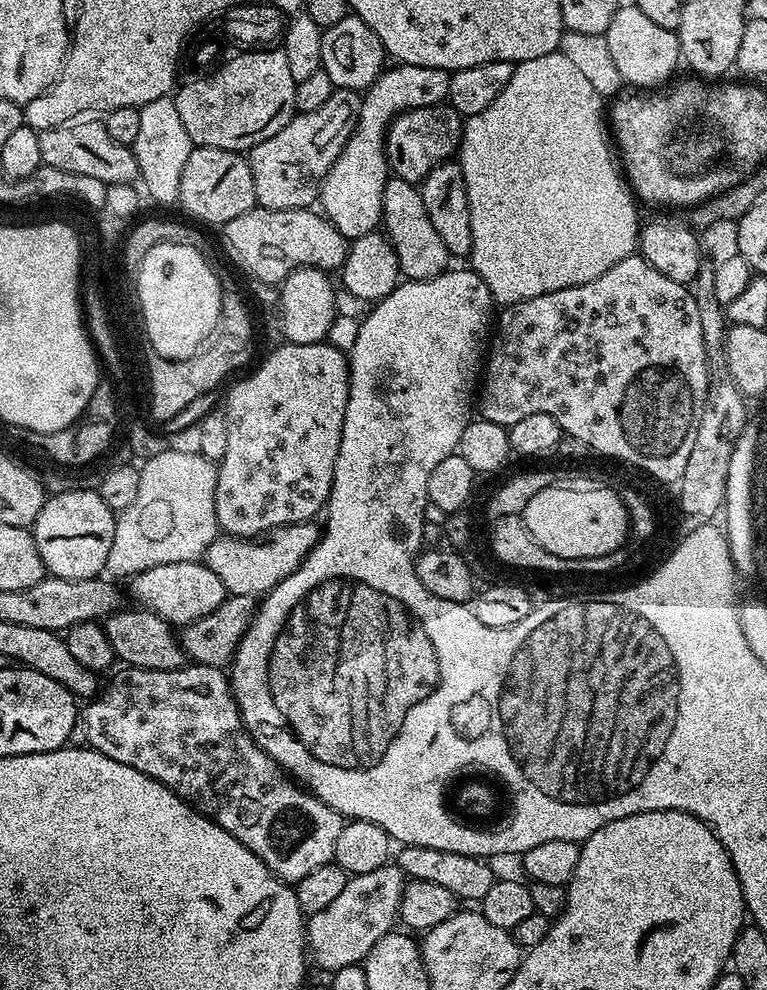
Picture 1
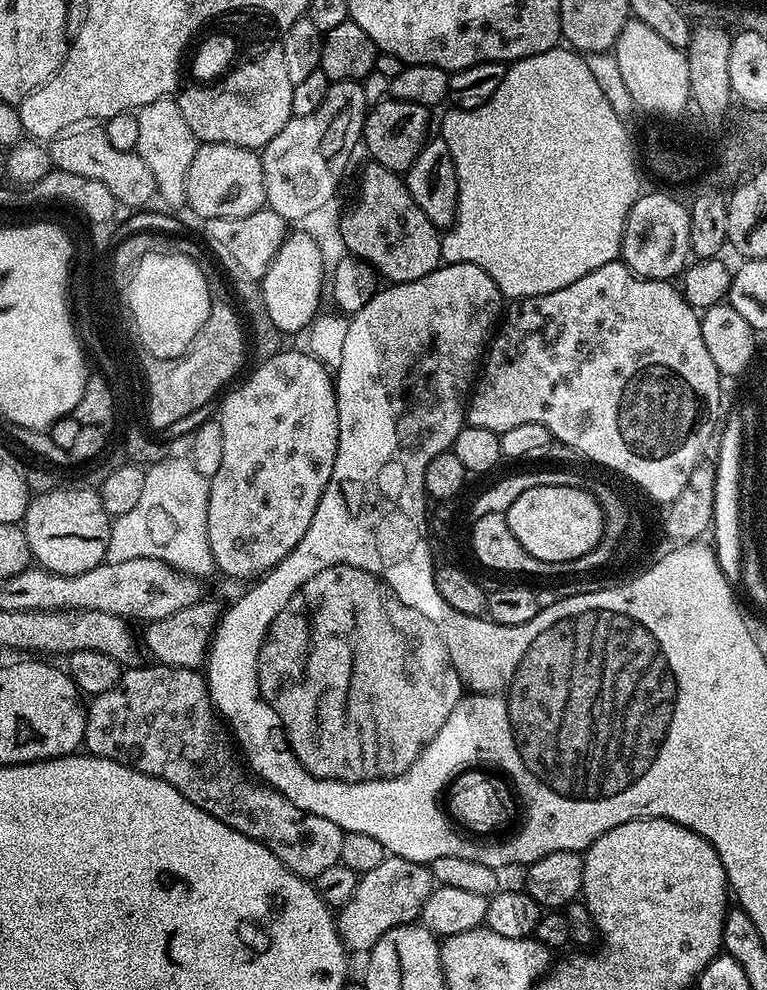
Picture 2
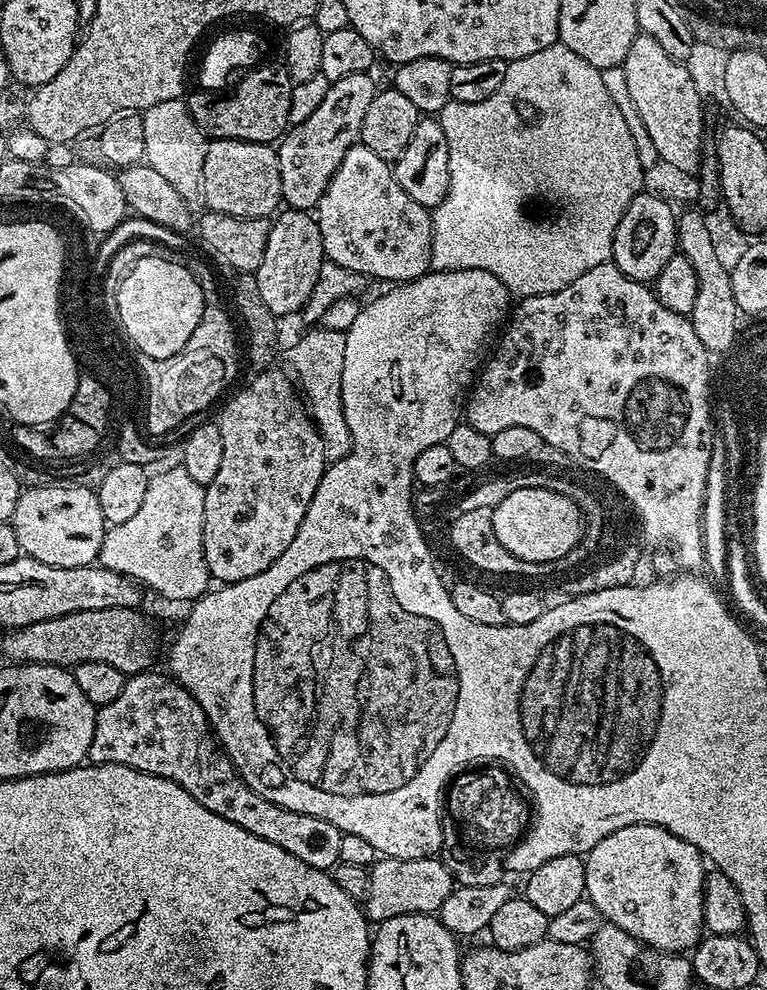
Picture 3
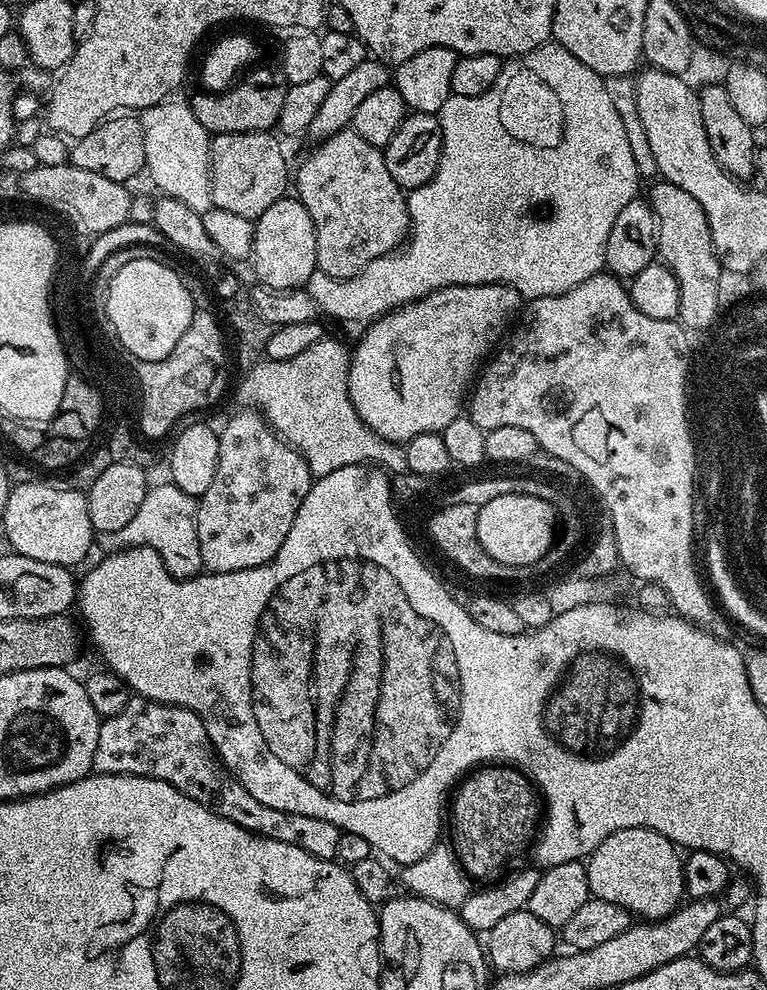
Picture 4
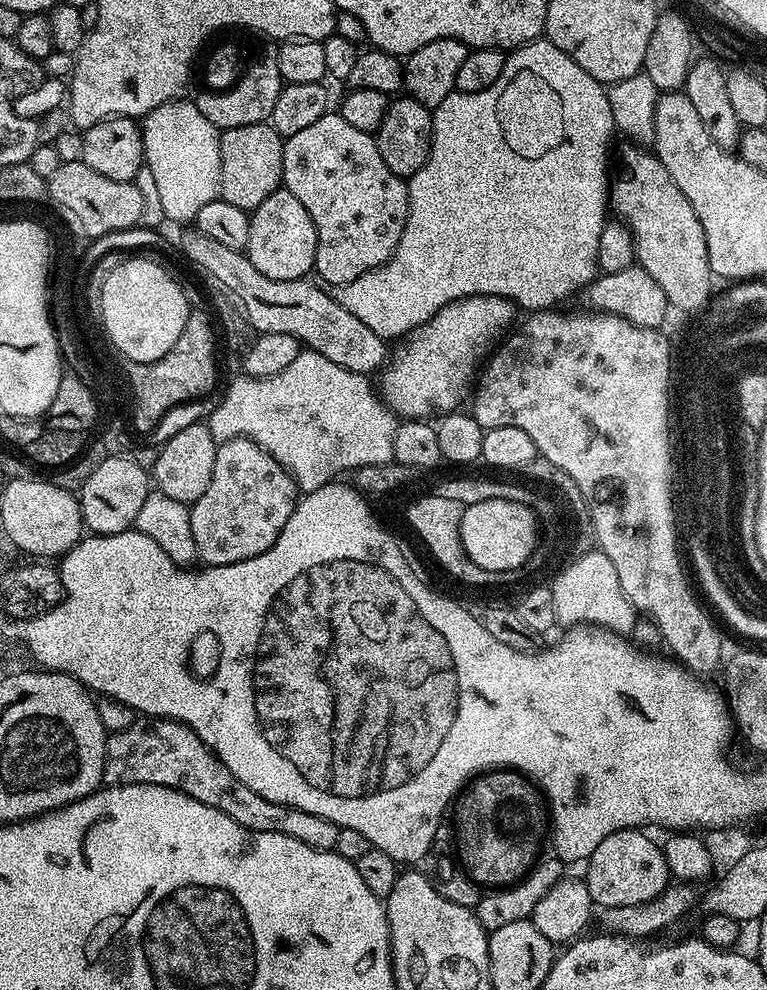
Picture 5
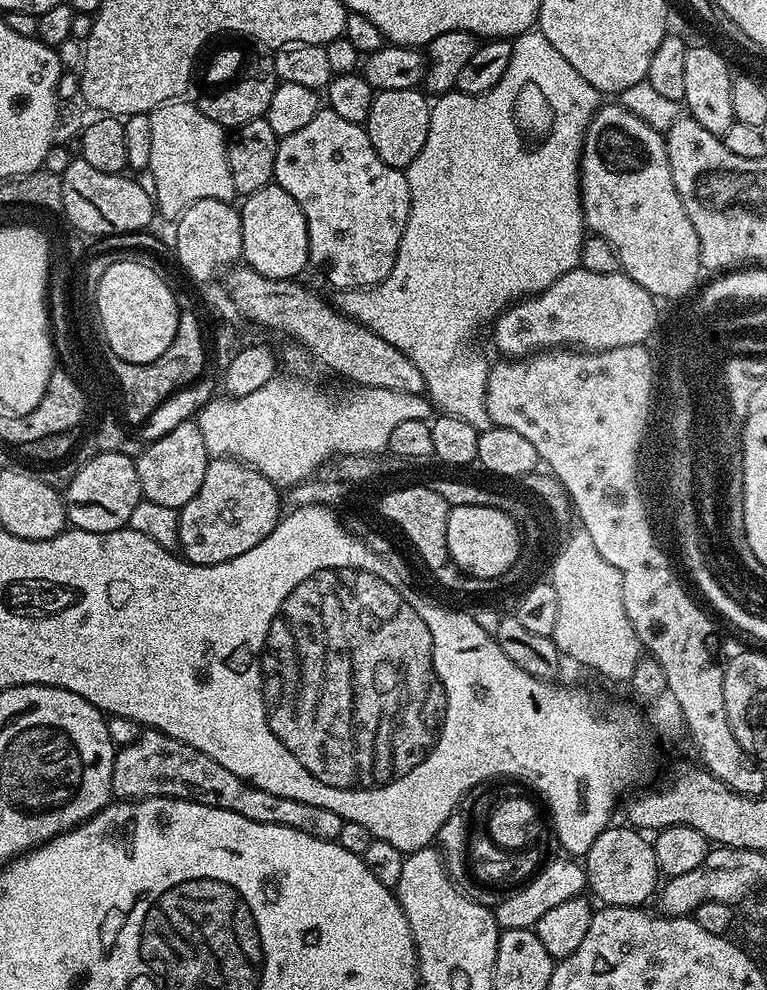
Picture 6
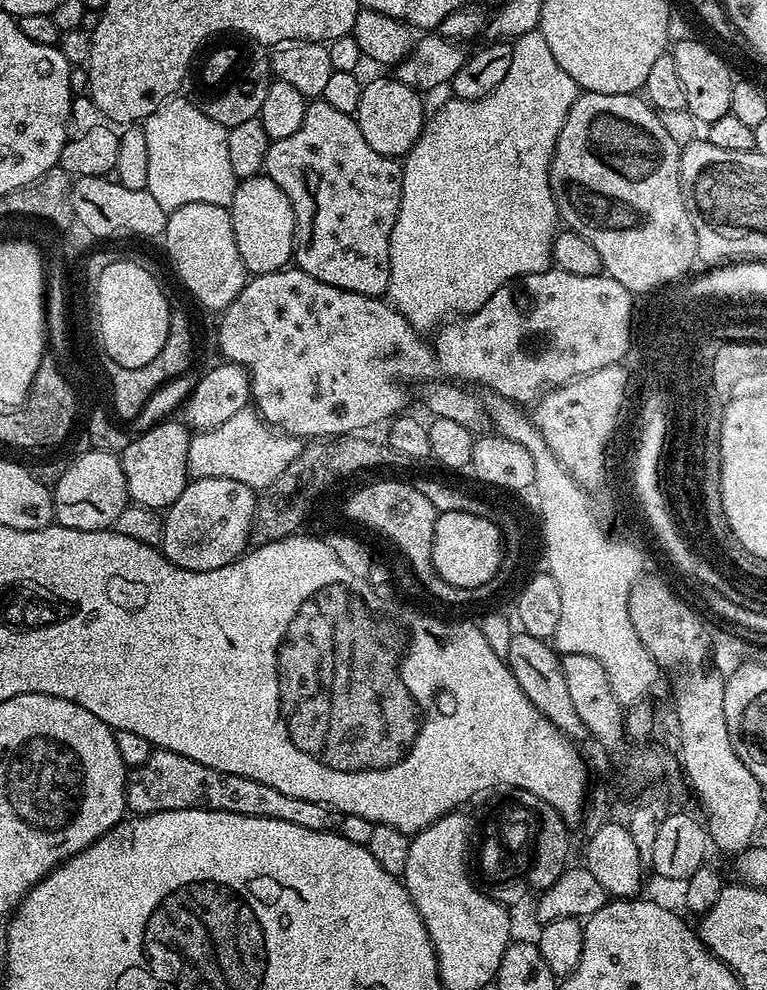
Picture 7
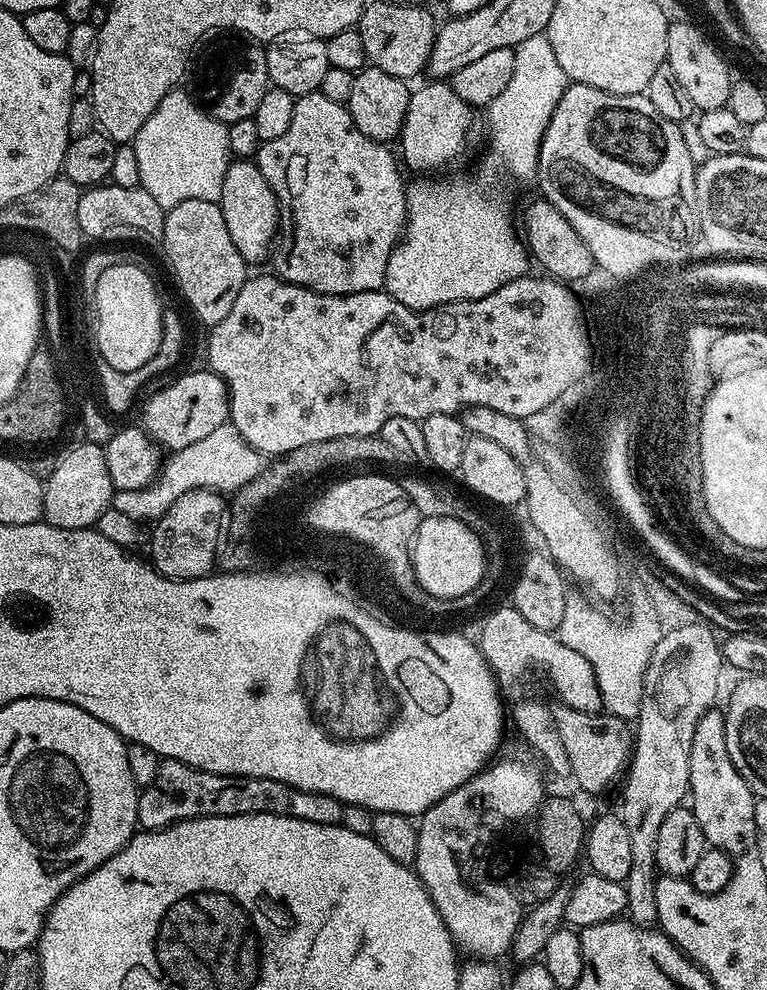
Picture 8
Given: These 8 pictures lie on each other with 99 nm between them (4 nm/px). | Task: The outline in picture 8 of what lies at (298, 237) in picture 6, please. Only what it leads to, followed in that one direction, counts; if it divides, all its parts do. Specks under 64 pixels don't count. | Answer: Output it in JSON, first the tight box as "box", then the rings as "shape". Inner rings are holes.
{"box":[218,158,280,266],"shape":[[[236,158],[229,163],[226,178],[222,178],[222,194],[218,203],[222,219],[226,222],[226,231],[238,254],[242,254],[244,263],[255,266],[259,260],[267,261],[280,230],[280,203],[255,159]]]}

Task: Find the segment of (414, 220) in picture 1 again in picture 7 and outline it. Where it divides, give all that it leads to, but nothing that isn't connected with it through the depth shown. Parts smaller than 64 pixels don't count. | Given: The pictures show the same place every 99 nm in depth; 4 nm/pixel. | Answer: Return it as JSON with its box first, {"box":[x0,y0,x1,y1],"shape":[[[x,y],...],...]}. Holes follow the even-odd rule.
{"box":[264,98,402,297],"shape":[[[322,98],[311,101],[306,110],[306,118],[302,118],[302,126],[290,134],[290,138],[273,140],[269,143],[264,172],[274,183],[282,186],[286,198],[290,198],[290,206],[294,206],[294,218],[296,219],[296,251],[294,253],[295,267],[301,268],[306,274],[318,278],[318,282],[326,282],[330,286],[338,286],[343,292],[357,292],[367,296],[383,297],[388,290],[388,279],[390,278],[390,234],[394,230],[394,222],[400,205],[400,174],[402,168],[393,157],[378,154],[362,138],[362,130],[358,130],[355,119],[349,113],[342,110],[334,110]]]}

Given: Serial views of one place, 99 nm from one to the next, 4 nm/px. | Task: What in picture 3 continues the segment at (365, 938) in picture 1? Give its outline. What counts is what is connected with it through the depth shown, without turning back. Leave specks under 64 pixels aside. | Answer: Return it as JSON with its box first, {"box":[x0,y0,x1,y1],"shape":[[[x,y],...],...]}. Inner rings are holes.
{"box":[362,856,454,922],"shape":[[[436,856],[426,858],[380,858],[370,869],[370,894],[362,907],[372,922],[398,918],[402,914],[439,913],[442,902],[450,898],[454,887],[452,871]]]}

